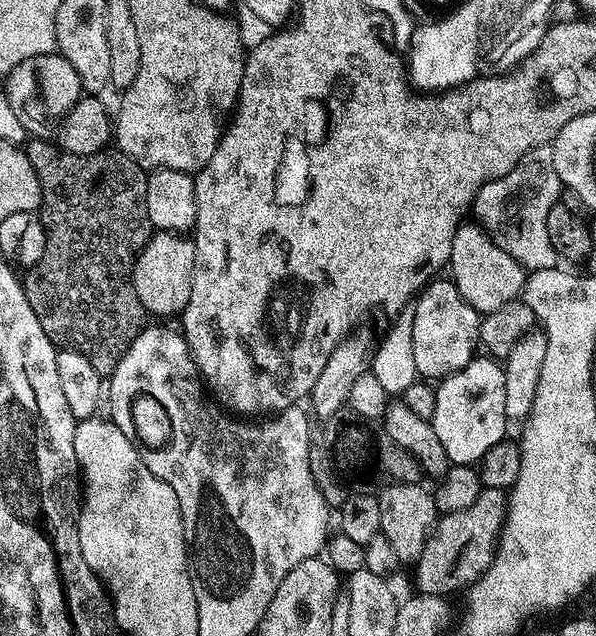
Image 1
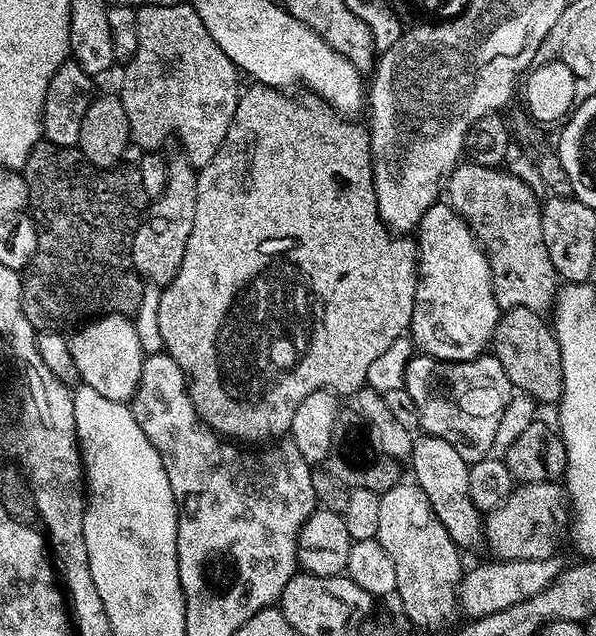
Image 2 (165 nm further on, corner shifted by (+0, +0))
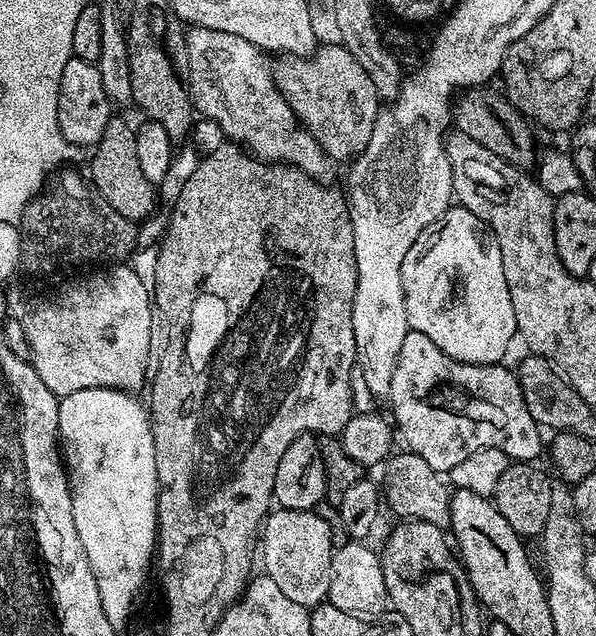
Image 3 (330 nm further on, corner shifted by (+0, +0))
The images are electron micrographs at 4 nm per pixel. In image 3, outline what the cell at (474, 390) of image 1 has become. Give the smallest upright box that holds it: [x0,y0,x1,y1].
[387,330,542,474]

